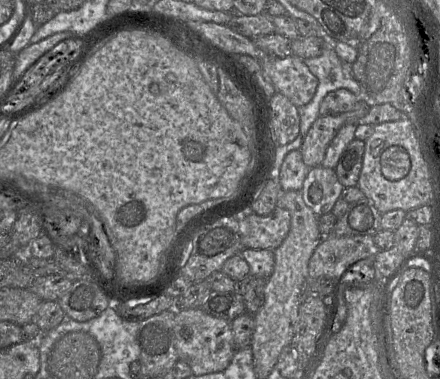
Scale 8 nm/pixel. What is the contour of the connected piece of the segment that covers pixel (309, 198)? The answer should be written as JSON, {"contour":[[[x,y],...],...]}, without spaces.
{"contour":[[[316,166],[310,168],[301,189],[305,204],[316,216],[331,212],[343,190],[336,172],[332,168]]]}

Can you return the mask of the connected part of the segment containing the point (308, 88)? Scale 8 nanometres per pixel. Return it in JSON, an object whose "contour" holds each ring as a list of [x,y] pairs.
{"contour":[[[289,55],[284,58],[267,58],[260,62],[264,77],[277,93],[287,97],[297,107],[312,100],[318,87],[318,79],[303,59]]]}

